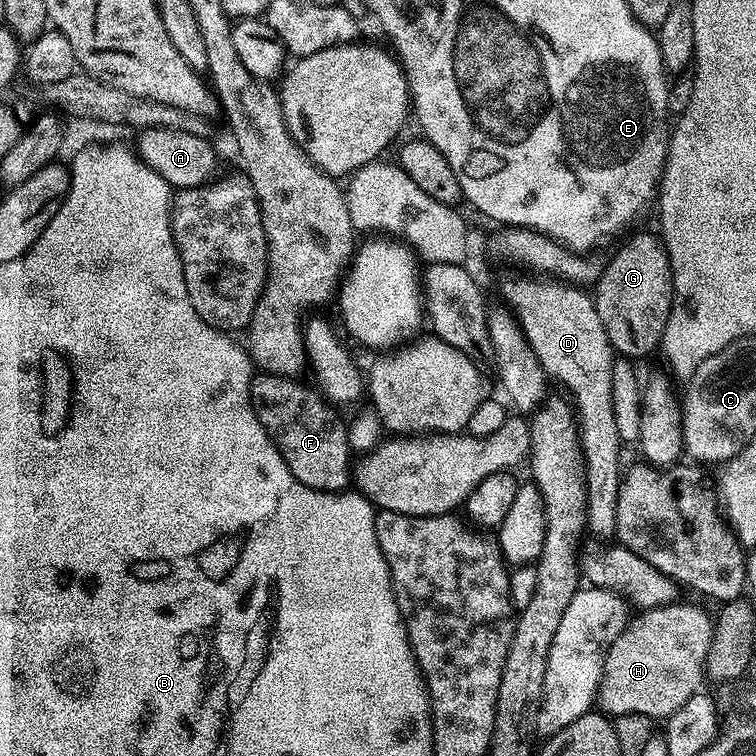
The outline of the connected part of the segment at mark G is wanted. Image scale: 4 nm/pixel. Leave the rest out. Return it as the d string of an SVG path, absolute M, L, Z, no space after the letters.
M655 231L640 232L632 236L612 256L608 265L603 265L598 279L595 281L594 299L598 318L602 318L602 326L610 338L613 349L621 357L637 358L648 356L652 351L661 347L666 322L672 313L672 271L670 258L664 248L663 239Z

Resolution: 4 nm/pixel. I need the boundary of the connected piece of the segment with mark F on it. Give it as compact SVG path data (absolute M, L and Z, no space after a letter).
M256 374L252 378L252 405L258 414L258 422L268 431L268 436L276 443L282 458L290 466L294 478L314 490L323 492L343 492L350 484L350 460L348 464L348 425L345 417L339 416L337 409L315 387L307 388L299 384L299 379L290 376L269 376Z

